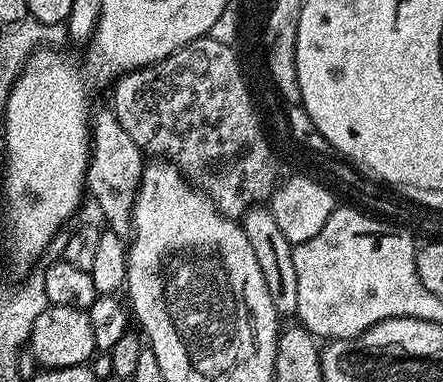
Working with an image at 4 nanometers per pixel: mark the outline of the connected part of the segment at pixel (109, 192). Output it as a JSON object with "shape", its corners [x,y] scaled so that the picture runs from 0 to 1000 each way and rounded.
{"shape":[[[248,283],[217,293],[203,319],[205,414],[196,429],[194,503],[214,524],[219,545],[233,555],[242,576],[239,597],[280,626],[296,615],[296,555],[305,529],[305,505],[323,466],[327,403],[314,393],[309,374],[291,364],[282,332],[264,322],[257,293]]]}

